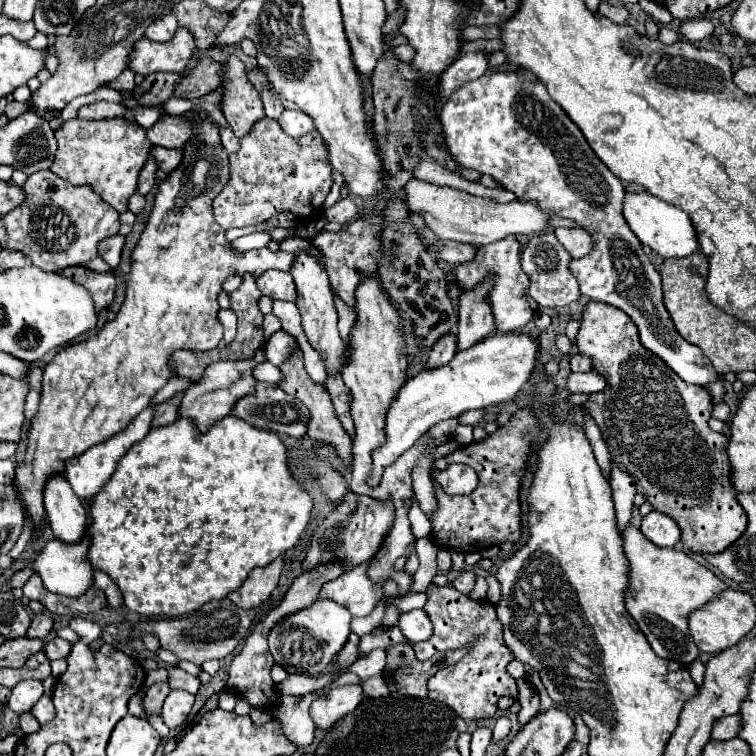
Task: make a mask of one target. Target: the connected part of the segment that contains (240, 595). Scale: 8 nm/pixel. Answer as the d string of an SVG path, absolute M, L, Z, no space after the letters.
M281 554L277 560L273 560L273 564L267 564L265 568L253 568L245 584L241 584L241 588L229 594L229 600L233 600L241 608L257 608L259 604L263 604L279 582L283 560L285 556Z

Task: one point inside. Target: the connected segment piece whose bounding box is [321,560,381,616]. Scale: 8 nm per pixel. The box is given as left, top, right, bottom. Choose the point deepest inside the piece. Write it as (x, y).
(354, 590)

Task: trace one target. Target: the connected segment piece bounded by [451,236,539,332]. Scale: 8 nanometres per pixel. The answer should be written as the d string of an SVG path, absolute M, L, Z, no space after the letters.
M507 236L505 240L499 240L487 246L477 246L477 256L469 260L469 264L453 266L451 272L455 276L455 284L465 292L491 278L491 288L487 292L487 304L491 306L491 312L495 318L495 330L499 332L519 332L525 324L533 320L539 308L533 298L527 298L529 278L525 276L521 268L521 244L515 236Z

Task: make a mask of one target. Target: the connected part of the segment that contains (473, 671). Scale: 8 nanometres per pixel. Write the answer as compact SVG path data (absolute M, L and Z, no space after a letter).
M431 584L425 594L427 594L427 604L423 606L423 610L429 614L433 622L433 634L429 640L417 642L413 646L415 656L419 660L429 660L439 650L455 650L455 648L469 650L457 664L439 670L429 680L429 698L447 704L467 722L491 718L497 710L497 700L501 696L517 698L515 680L505 670L507 664L513 660L513 652L509 652L503 644L501 622L497 620L495 608L491 604L469 600L465 594L455 592L449 586L437 588Z

